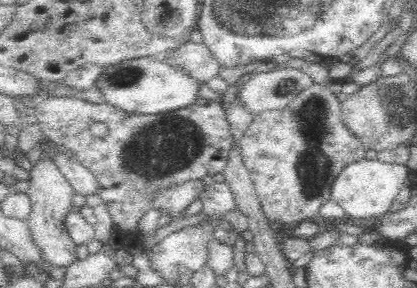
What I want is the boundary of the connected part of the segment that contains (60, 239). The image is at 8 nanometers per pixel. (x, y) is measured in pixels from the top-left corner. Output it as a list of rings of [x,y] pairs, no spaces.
[[[43,137],[41,141],[42,154],[40,159],[34,163],[30,177],[30,188],[25,192],[31,199],[31,212],[26,219],[29,230],[33,235],[34,241],[38,247],[45,251],[45,257],[49,257],[49,262],[53,266],[69,266],[77,260],[75,256],[76,244],[70,237],[70,232],[66,229],[66,218],[70,212],[76,210],[76,206],[72,202],[74,199],[74,189],[64,172],[60,170],[58,160],[76,160],[75,153],[66,147],[63,143],[52,141],[47,137]]]

